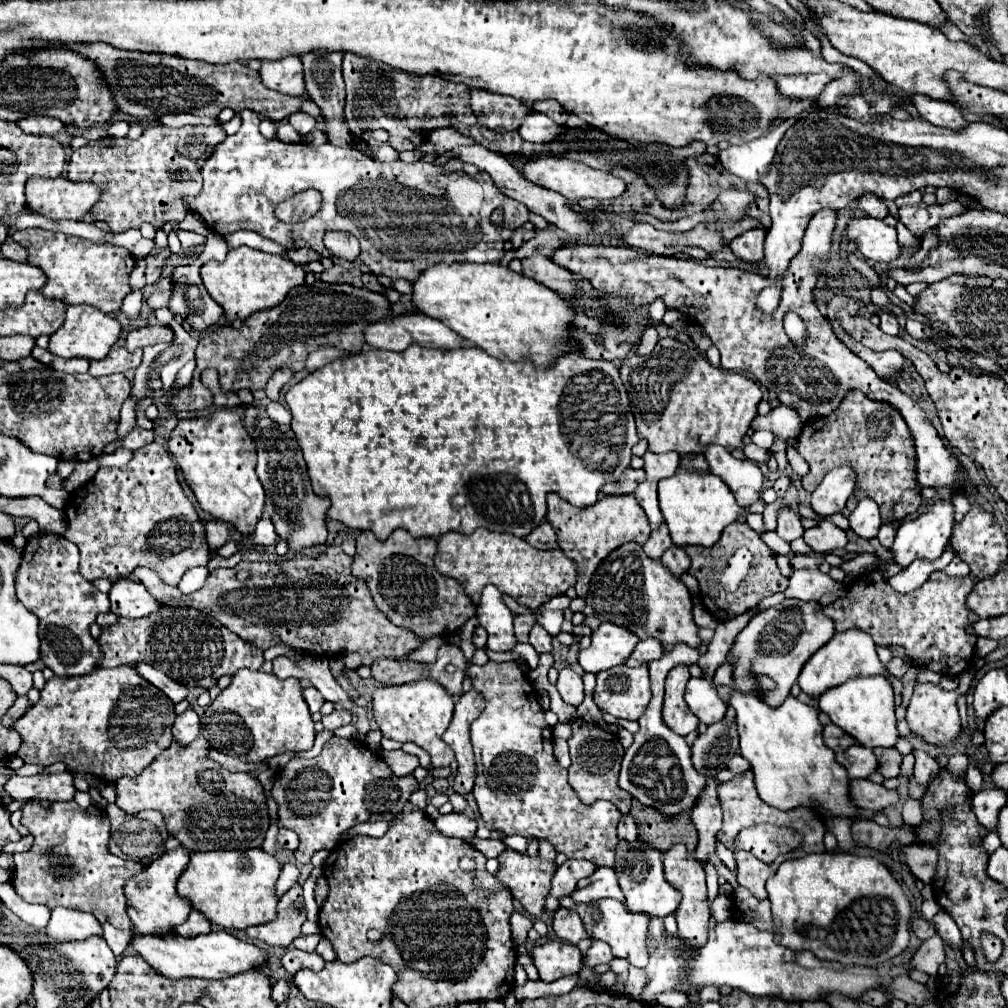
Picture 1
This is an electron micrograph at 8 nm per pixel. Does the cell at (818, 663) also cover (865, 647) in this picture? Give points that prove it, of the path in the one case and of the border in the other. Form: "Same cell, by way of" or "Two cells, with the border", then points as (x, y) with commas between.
Same cell, by way of (821, 656)

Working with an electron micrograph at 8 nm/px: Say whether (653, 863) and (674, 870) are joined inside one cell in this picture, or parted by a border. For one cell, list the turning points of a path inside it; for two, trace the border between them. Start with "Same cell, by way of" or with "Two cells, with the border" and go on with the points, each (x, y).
Two cells, with the border (662, 853), (665, 880), (672, 884), (673, 888), (679, 890), (680, 895), (682, 895), (682, 900), (674, 914)

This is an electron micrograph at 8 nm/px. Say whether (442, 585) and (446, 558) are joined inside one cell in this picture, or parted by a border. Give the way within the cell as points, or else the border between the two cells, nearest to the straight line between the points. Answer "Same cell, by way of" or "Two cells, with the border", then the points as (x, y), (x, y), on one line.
Two cells, with the border (436, 539), (437, 553), (434, 563), (437, 572), (443, 574), (443, 576), (450, 576), (458, 580), (468, 597)

